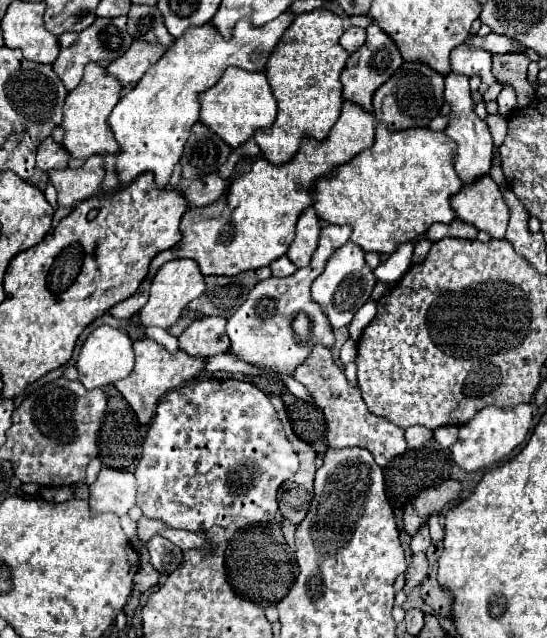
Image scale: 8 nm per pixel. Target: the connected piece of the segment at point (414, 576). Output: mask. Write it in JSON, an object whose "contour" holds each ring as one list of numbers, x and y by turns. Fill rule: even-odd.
{"contour":[[423,553,411,555,411,563,409,563,409,569,407,569,407,573,405,573,405,579,407,579,407,583,405,583,405,587,403,587,403,593,405,593,405,595,409,595,409,593,413,591,413,587,421,585,421,581,423,581,425,575,427,575,427,569,429,569,429,565,427,565,427,559,425,559]]}

